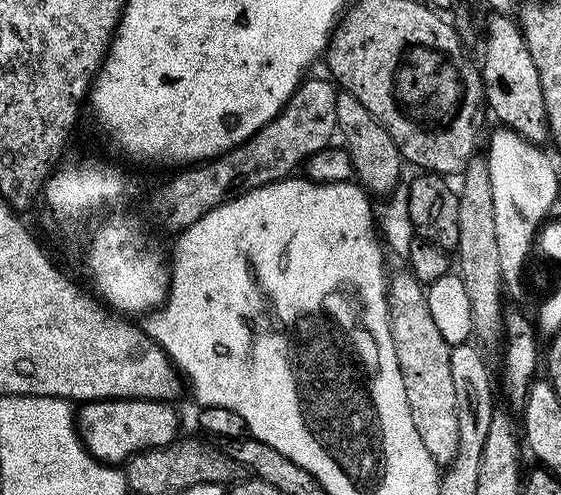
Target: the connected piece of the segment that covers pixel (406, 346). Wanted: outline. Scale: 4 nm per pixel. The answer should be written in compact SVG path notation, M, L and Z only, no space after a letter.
M407 270L388 279L388 320L390 337L394 337L394 353L398 353L402 385L406 385L406 405L410 405L410 417L414 417L414 429L418 429L426 453L434 457L437 465L451 465L458 453L458 404L450 374L452 347L446 337L442 337L438 325L434 325L434 317L430 317L425 288Z

